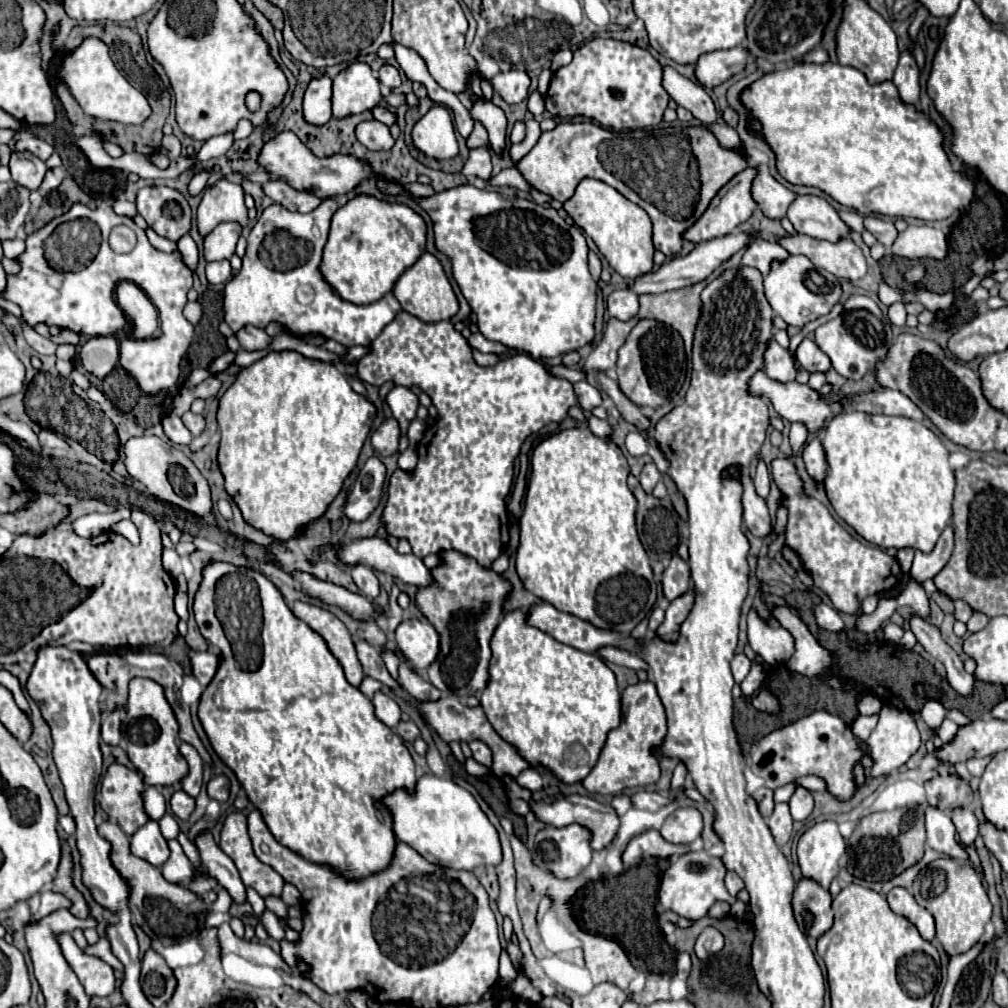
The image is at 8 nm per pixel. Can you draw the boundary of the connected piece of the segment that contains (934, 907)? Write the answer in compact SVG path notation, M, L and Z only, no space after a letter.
M951 857L937 859L919 871L913 881L913 897L919 905L933 913L937 925L935 937L951 957L969 951L983 937L985 925L989 923L993 911L993 905L975 869Z

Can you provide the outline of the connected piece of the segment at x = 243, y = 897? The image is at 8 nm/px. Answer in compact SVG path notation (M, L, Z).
M203 833L197 839L197 851L201 855L201 861L207 869L207 873L211 877L215 877L219 881L219 885L223 885L235 903L245 903L247 901L247 893L245 893L245 885L239 879L239 871L235 867L235 863L231 863L231 859L215 845L213 835L211 833Z

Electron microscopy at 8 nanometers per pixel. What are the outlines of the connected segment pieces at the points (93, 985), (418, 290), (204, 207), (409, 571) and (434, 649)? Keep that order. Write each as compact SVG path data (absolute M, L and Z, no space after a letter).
M61 933L59 945L61 945L61 951L63 951L67 963L71 965L71 969L75 971L75 975L83 983L85 993L89 997L93 997L93 995L105 997L115 991L113 969L107 963L103 963L101 959L85 955L83 949L71 937L71 933Z
M423 253L417 259L417 263L413 267L409 267L399 277L399 281L393 287L393 295L401 303L403 311L411 313L413 317L417 317L417 319L421 319L425 323L439 323L439 321L451 319L459 309L459 303L457 303L457 297L455 297L453 289L451 289L451 283L447 279L441 263L431 253Z
M219 179L215 185L207 187L197 209L197 227L201 235L209 235L223 221L247 223L243 189L227 179Z
M379 537L345 543L339 549L339 559L347 565L365 563L377 571L383 571L415 587L429 587L433 583L431 569L425 567L425 563L419 557L415 557L413 553L401 555Z
M407 619L401 621L395 635L399 651L419 673L425 673L425 669L439 655L439 633L435 631L435 627L431 627L431 623L427 621Z

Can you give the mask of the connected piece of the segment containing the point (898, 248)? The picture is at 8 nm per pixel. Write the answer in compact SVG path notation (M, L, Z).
M907 227L891 245L891 253L907 259L943 259L949 253L947 237L933 227Z

